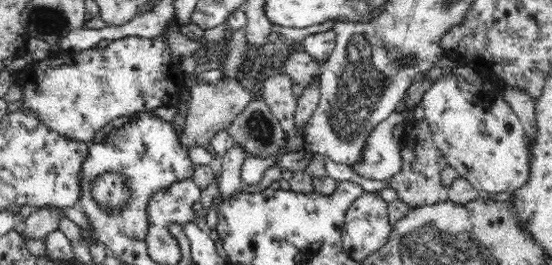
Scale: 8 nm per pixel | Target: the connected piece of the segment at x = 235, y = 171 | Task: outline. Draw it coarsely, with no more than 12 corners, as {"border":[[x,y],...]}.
{"border":[[235,145],[221,158],[218,190],[225,199],[243,190],[248,152]]}

